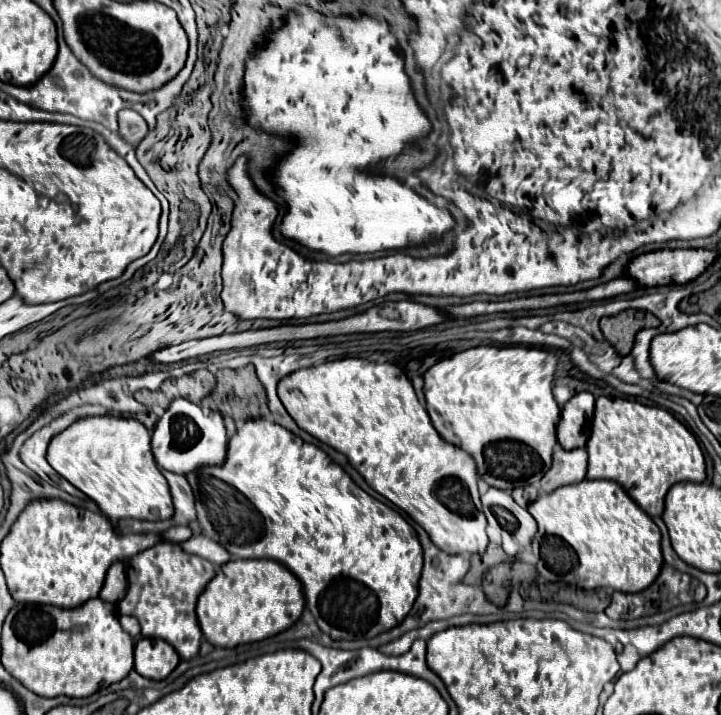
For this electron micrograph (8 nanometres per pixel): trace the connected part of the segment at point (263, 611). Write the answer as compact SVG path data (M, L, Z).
M229 560L201 592L197 620L207 642L233 648L287 630L299 620L303 606L301 582L283 564L275 560Z

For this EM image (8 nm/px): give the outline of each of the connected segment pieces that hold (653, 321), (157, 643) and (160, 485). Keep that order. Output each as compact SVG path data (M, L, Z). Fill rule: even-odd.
M623 310L617 316L601 318L601 332L605 340L621 356L629 354L635 334L649 326L659 326L659 320L645 310Z
M141 638L135 644L135 670L151 680L163 680L179 664L177 652L159 638Z
M89 416L79 418L57 434L47 448L47 462L57 474L87 494L113 522L121 518L169 520L175 514L167 480L159 472L147 428L135 418Z

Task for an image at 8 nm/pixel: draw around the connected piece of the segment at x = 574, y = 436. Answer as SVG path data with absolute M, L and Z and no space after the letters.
M579 392L563 408L557 424L557 440L565 450L583 448L589 438L589 426L593 422L593 394Z

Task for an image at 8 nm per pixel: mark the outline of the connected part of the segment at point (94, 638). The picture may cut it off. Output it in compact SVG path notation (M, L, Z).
M91 598L75 610L63 610L45 604L25 604L17 602L5 622L3 622L3 642L1 642L1 664L17 678L27 690L37 696L69 696L85 698L103 686L119 682L133 668L133 638L119 626L115 606L103 602L101 598Z

